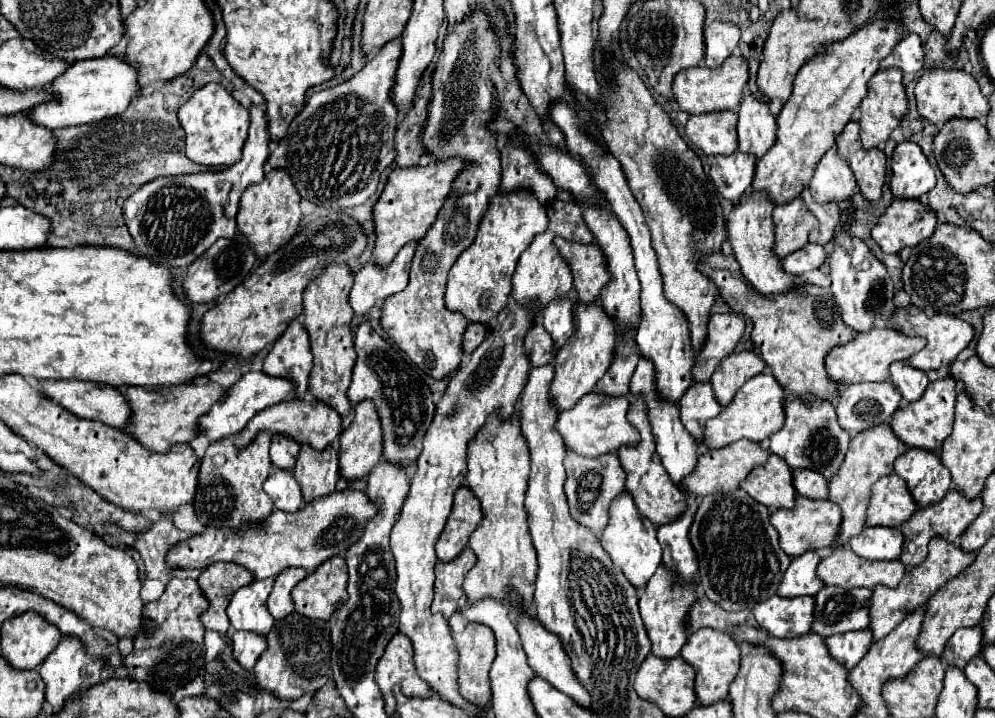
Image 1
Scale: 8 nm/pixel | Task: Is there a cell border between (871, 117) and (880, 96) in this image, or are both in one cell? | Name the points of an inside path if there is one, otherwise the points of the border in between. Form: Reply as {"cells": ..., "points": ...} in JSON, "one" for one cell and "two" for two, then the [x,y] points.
{"cells":"one","points":[[873,107]]}

